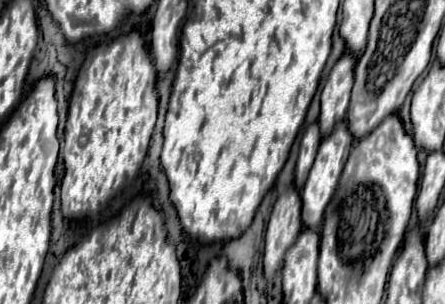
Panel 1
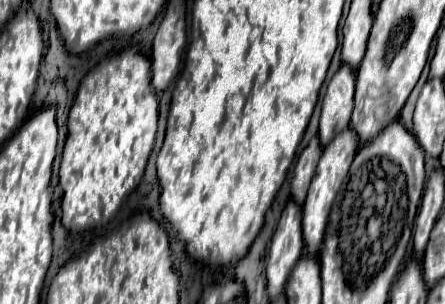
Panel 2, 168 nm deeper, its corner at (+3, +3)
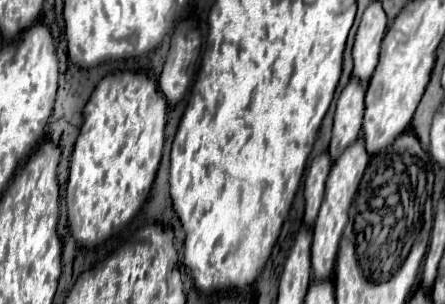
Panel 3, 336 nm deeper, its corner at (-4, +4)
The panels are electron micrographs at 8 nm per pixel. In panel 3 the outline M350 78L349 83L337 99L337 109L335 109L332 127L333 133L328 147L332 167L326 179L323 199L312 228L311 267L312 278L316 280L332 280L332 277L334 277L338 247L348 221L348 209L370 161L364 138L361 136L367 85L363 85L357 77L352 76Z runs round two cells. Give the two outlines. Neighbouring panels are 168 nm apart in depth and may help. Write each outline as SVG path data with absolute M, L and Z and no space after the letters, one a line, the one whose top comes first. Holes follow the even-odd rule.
M357 77L350 78L337 99L333 133L328 147L328 154L332 162L335 162L340 157L340 153L343 153L351 142L356 141L362 132L367 85L363 85Z
M359 136L356 141L351 142L351 145L344 149L343 153L340 153L340 157L335 162L332 162L330 173L328 173L326 179L323 199L312 228L311 267L312 278L316 280L332 280L332 277L334 277L340 239L348 221L348 209L358 186L360 186L369 161L370 155L367 154L364 138Z

